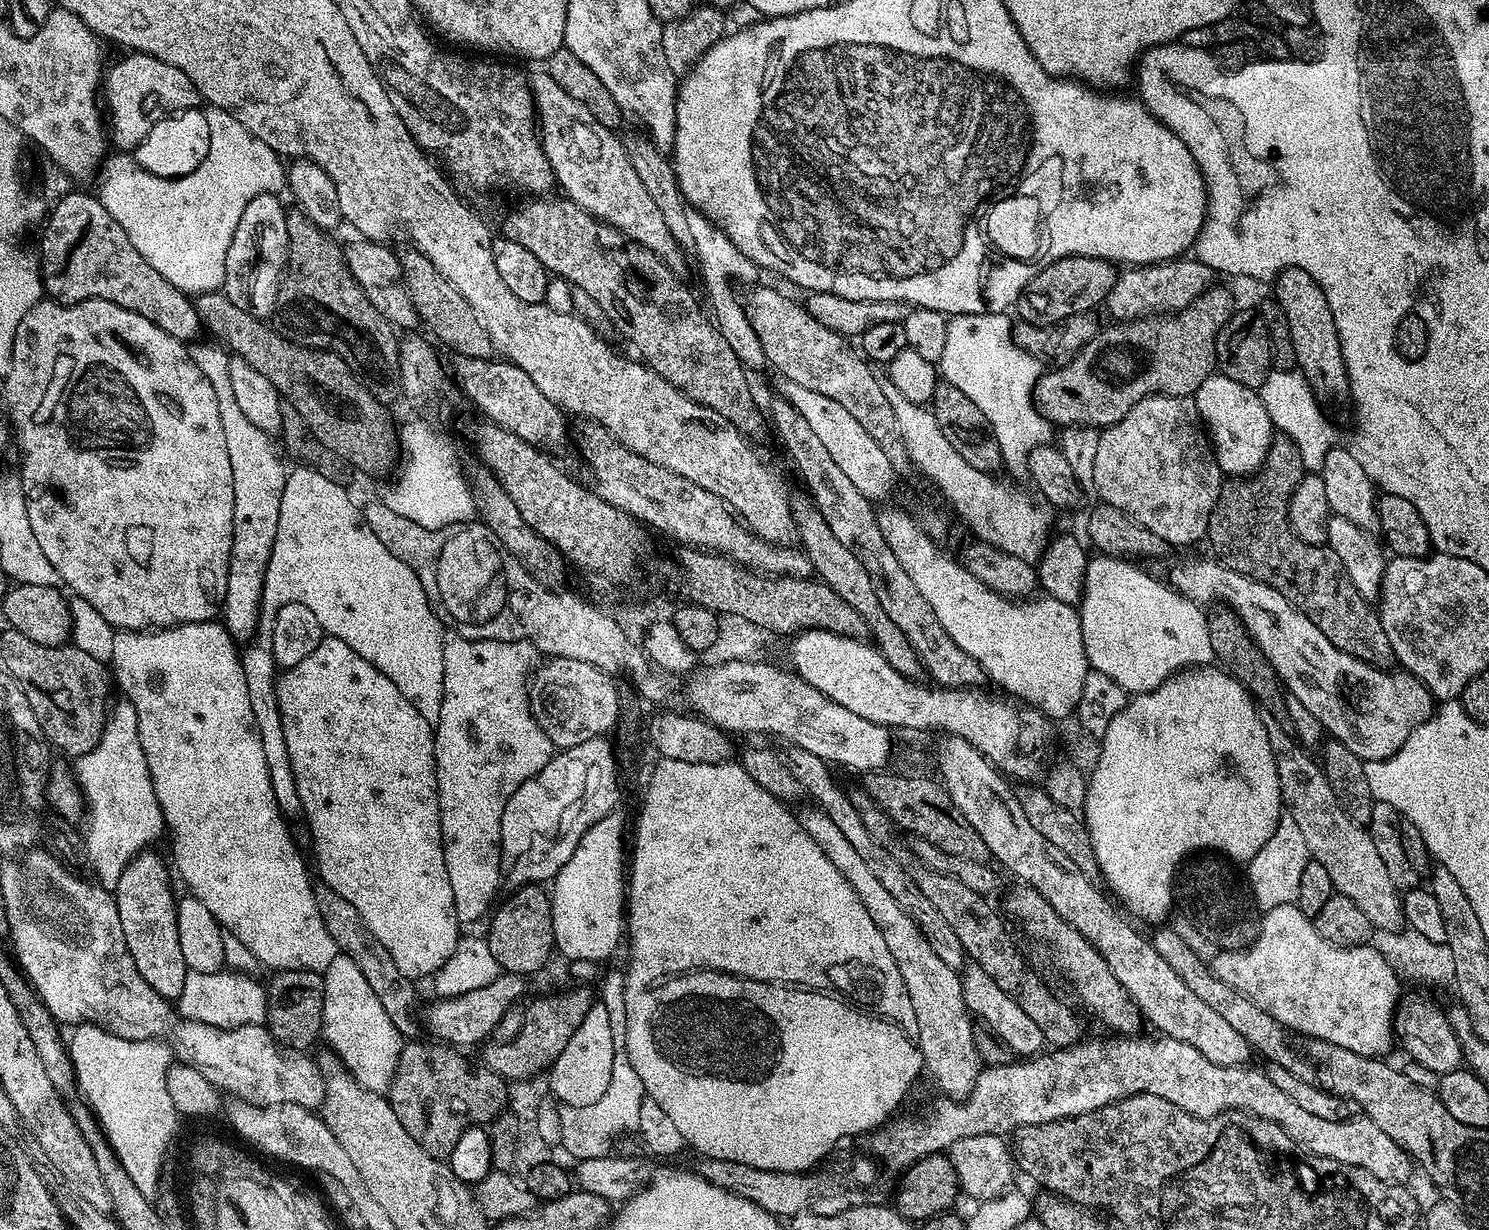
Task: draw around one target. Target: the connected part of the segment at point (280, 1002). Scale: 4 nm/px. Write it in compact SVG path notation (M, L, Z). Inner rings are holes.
M277 971L266 984L268 1033L285 1050L304 1052L322 1036L322 1002L324 977L319 972Z

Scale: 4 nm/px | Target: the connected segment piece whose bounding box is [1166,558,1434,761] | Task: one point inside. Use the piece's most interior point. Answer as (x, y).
(1372, 713)

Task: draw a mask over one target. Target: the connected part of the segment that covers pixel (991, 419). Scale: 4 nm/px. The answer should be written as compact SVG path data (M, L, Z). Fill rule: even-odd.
M1002 312L951 317L938 372L982 410L1000 447L1003 463L1023 469L1029 452L1053 439L1054 428L1034 403L1034 385L1041 378L1042 362L1016 345L1012 337L1014 320L1010 317Z

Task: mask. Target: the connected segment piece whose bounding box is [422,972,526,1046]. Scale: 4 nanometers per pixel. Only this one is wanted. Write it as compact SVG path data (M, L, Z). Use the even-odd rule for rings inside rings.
M513 972L501 974L497 980L490 982L490 986L482 986L482 990L470 990L470 994L458 994L457 996L446 996L433 999L433 1004L422 1012L422 1024L428 1027L429 1037L435 1038L440 1042L447 1042L452 1046L464 1046L460 1044L483 1045L495 1033L498 1022L506 1010L512 1008L524 996L525 977L514 974Z

